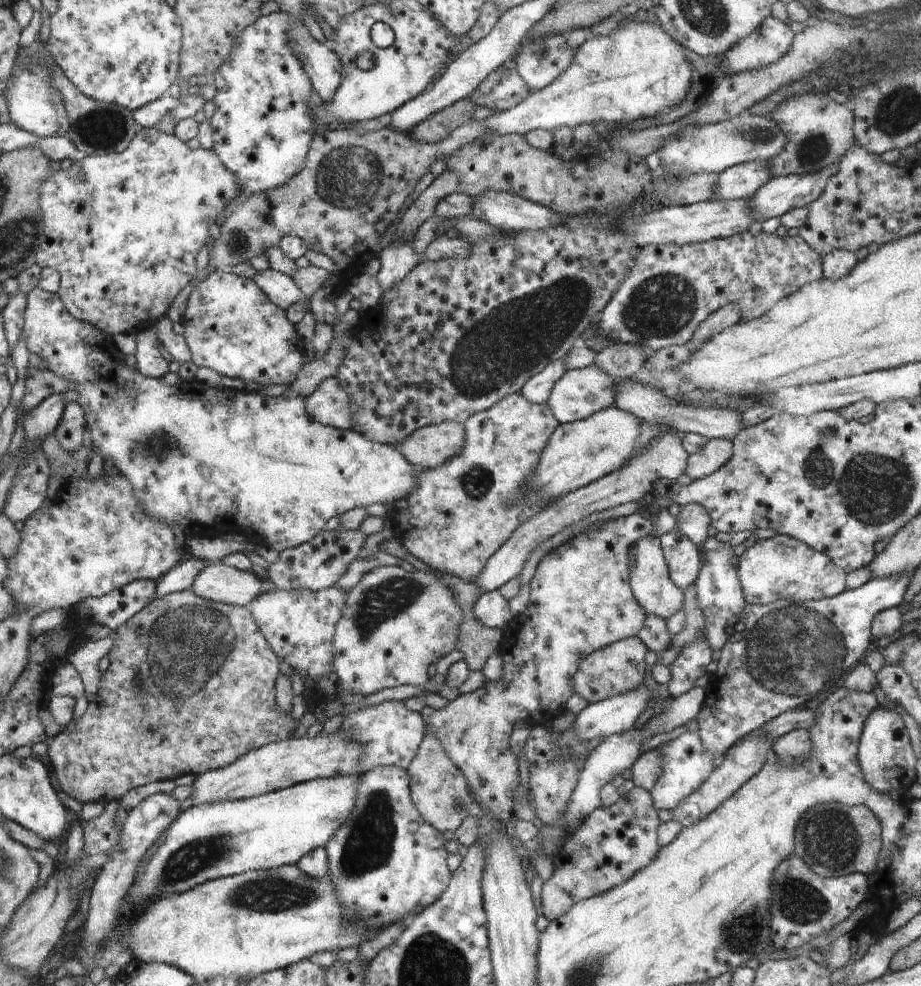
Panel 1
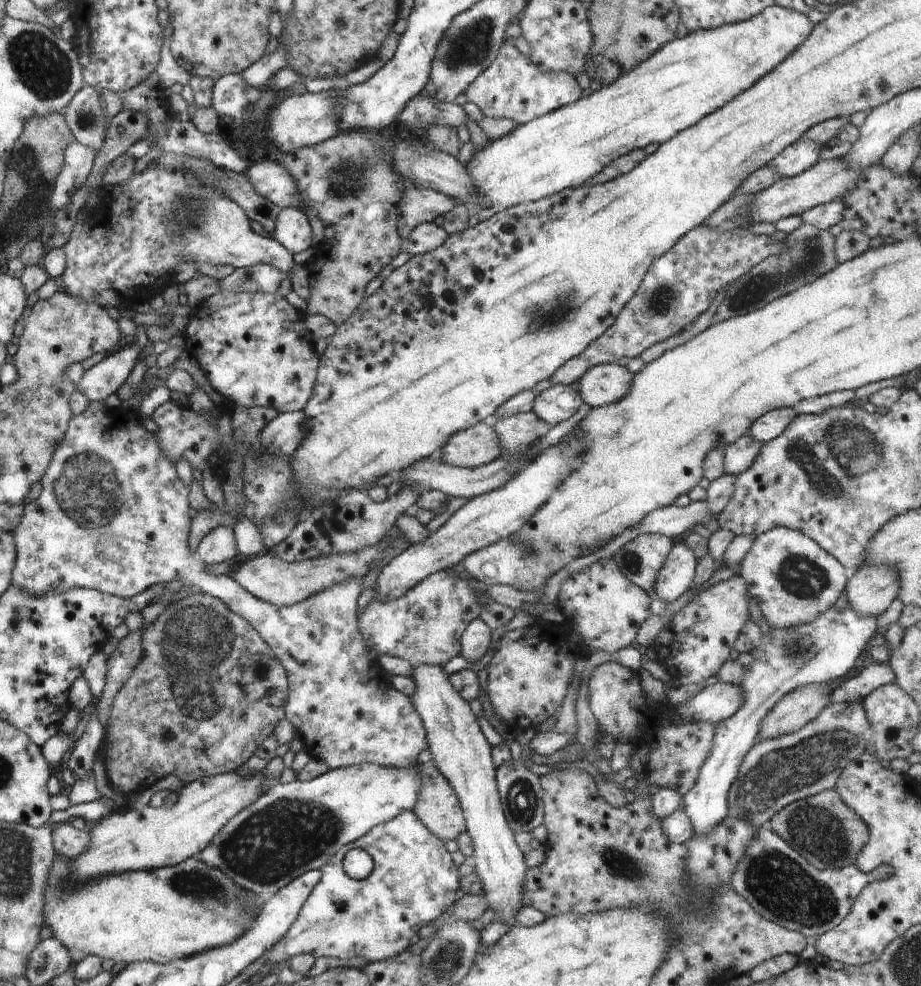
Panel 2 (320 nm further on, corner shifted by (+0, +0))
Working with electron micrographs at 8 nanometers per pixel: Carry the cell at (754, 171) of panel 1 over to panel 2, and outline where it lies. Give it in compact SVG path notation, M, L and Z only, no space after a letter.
M804 137L787 146L768 165L772 165L782 177L795 177L814 166L821 158L821 146Z

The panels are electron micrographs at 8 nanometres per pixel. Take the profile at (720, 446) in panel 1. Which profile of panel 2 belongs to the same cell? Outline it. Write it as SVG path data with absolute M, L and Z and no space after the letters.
M747 433L737 438L724 449L725 474L737 475L747 471L756 460L763 443Z

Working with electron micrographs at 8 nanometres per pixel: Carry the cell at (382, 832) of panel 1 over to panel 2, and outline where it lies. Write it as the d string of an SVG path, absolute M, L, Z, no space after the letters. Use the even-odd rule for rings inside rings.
M404 811L392 821L382 823L366 833L358 841L343 846L330 862L321 866L321 879L310 892L310 896L302 905L293 926L271 949L270 958L265 964L276 963L294 957L297 954L313 954L350 960L350 958L365 958L367 962L383 961L397 957L400 952L410 946L412 936L432 920L436 920L452 902L456 900L458 886L458 868L454 866L444 841L432 834L427 826L412 811ZM349 849L366 850L373 860L373 869L368 878L356 880L350 878L344 870L342 859Z

